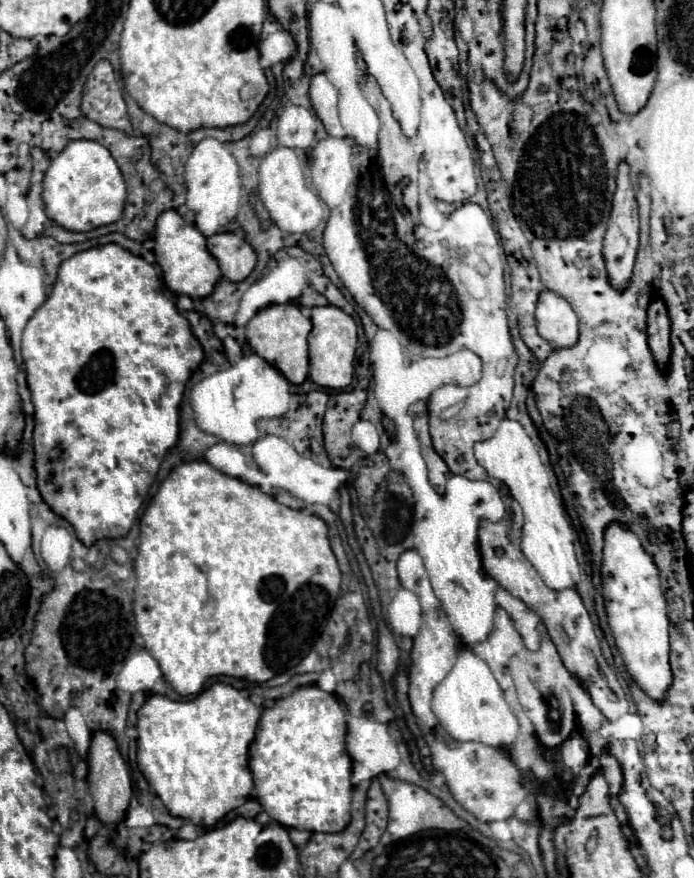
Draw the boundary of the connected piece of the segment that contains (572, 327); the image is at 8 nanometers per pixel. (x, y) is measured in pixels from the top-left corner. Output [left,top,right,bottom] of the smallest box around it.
[536,291,578,349]

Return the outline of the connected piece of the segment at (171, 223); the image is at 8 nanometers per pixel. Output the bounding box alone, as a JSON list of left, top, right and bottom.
[154,209,220,299]

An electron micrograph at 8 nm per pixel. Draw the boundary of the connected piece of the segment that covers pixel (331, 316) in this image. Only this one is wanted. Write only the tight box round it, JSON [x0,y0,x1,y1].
[308,305,358,389]

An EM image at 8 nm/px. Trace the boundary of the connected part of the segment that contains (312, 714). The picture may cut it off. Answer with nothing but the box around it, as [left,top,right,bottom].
[250,685,350,833]

